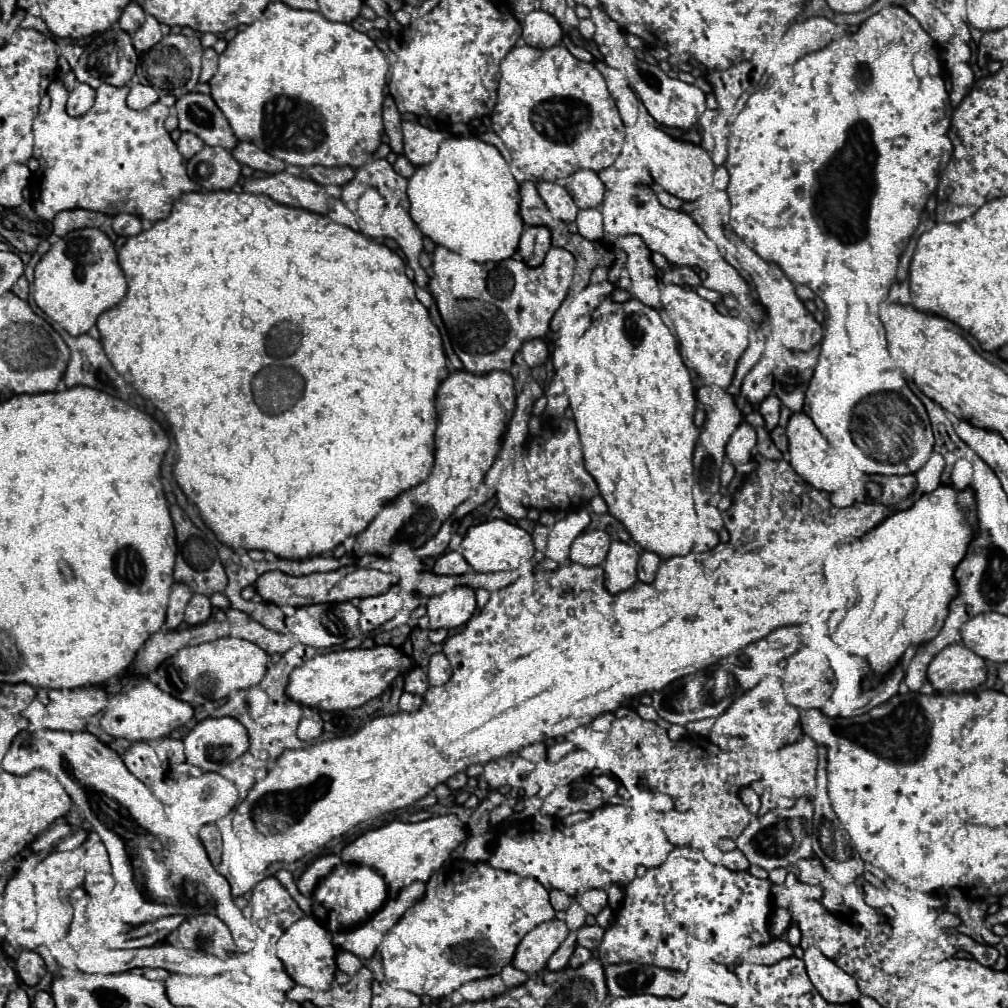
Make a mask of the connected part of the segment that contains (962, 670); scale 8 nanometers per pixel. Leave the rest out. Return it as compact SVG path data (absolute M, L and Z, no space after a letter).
M950 644L932 658L928 680L936 690L973 691L986 682L986 660L964 644Z

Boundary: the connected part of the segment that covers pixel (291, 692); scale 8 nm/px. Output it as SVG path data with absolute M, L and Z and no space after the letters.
M374 646L370 650L334 650L326 654L316 654L288 676L286 696L302 706L318 708L326 712L345 712L360 708L370 698L380 696L388 684L412 666L410 658L402 656L392 646Z

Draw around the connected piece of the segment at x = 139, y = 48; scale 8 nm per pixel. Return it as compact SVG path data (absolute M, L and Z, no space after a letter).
M148 16L146 22L132 34L132 46L136 48L136 52L146 52L160 40L162 40L162 30L154 16Z

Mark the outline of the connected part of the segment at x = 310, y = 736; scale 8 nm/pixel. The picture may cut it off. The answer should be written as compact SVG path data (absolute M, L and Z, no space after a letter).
M310 714L310 716L304 716L298 724L298 738L300 740L314 740L322 734L322 718L318 714Z

